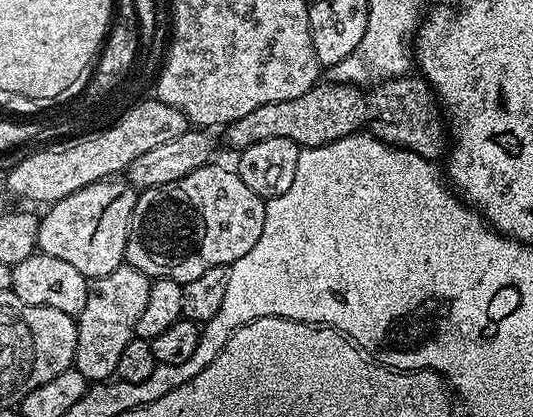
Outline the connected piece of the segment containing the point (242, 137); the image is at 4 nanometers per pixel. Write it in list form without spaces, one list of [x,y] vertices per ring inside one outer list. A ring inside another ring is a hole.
[[[405,74],[399,78],[373,82],[367,86],[318,82],[310,90],[306,90],[306,94],[298,94],[298,98],[286,98],[286,102],[269,102],[267,106],[258,106],[258,110],[227,125],[222,135],[233,150],[239,150],[246,146],[254,146],[254,142],[262,142],[265,138],[290,138],[290,142],[300,145],[301,149],[317,148],[338,138],[360,133],[373,136],[376,140],[381,140],[383,144],[390,144],[394,148],[408,148],[411,152],[417,152],[422,158],[433,162],[439,161],[439,156],[441,155],[441,159],[446,152],[446,128],[442,123],[441,109],[434,99],[428,81],[416,74]]]

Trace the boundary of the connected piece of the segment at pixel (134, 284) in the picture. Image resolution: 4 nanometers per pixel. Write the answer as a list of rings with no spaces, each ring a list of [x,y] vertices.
[[[126,262],[105,276],[95,277],[88,289],[86,306],[82,306],[76,322],[76,359],[74,367],[90,382],[104,382],[115,377],[118,358],[126,342],[136,335],[136,323],[146,298],[150,294],[152,280]]]

